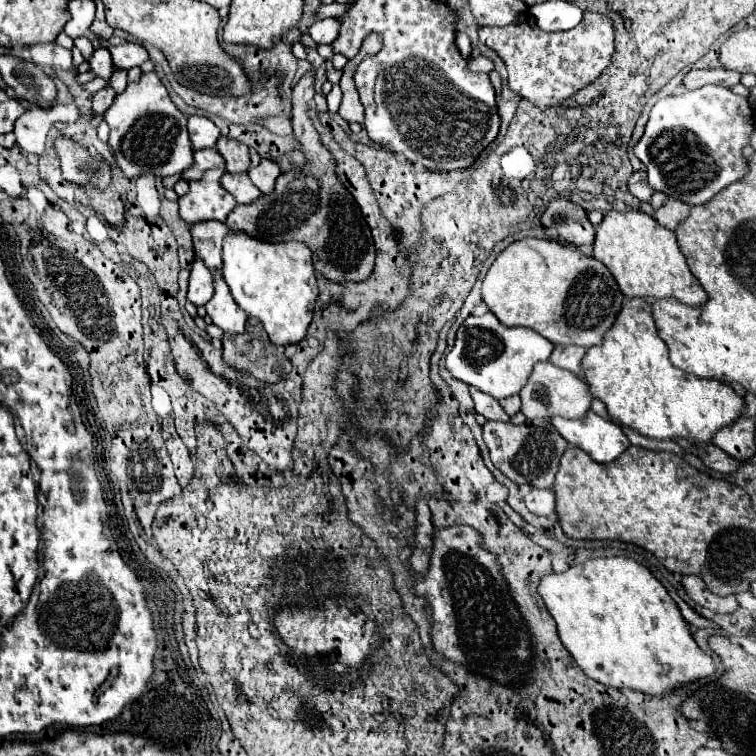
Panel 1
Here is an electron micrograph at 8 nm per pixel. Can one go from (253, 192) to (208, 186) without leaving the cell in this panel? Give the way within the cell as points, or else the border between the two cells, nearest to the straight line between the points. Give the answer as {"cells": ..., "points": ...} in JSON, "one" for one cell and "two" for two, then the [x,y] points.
{"cells":"two","points":[[226,172],[221,177],[221,185],[224,187],[224,190],[229,191],[229,193],[231,193],[231,195],[235,197],[236,202],[238,204]]}

